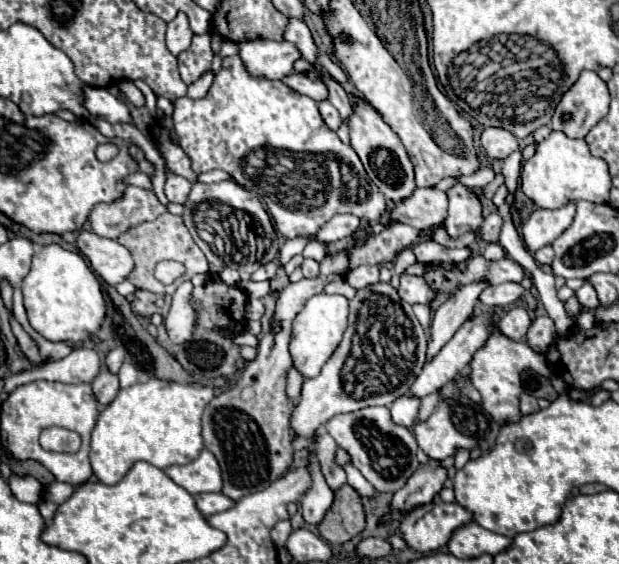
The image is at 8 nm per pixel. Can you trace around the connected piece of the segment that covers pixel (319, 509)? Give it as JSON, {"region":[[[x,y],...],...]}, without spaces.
{"region":[[[314,453],[310,455],[310,471],[312,471],[312,477],[314,477],[314,485],[302,497],[302,517],[308,525],[318,525],[324,519],[326,511],[330,509],[334,493],[326,485],[324,475],[318,469],[318,459],[314,457]]]}

